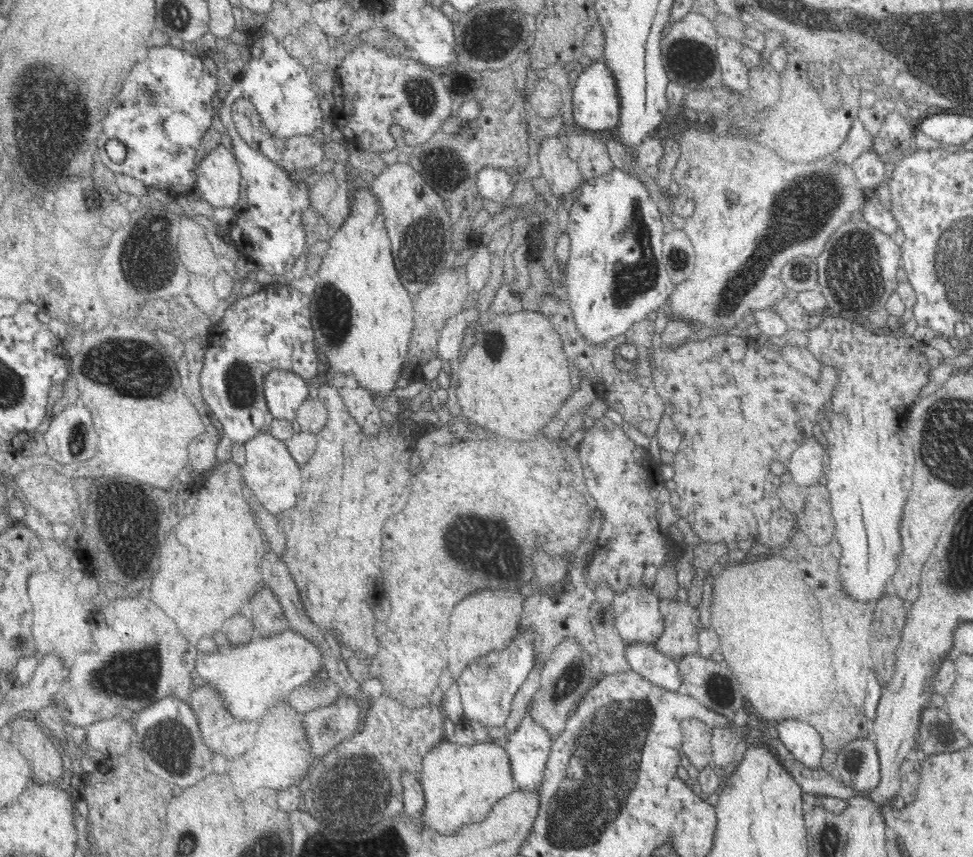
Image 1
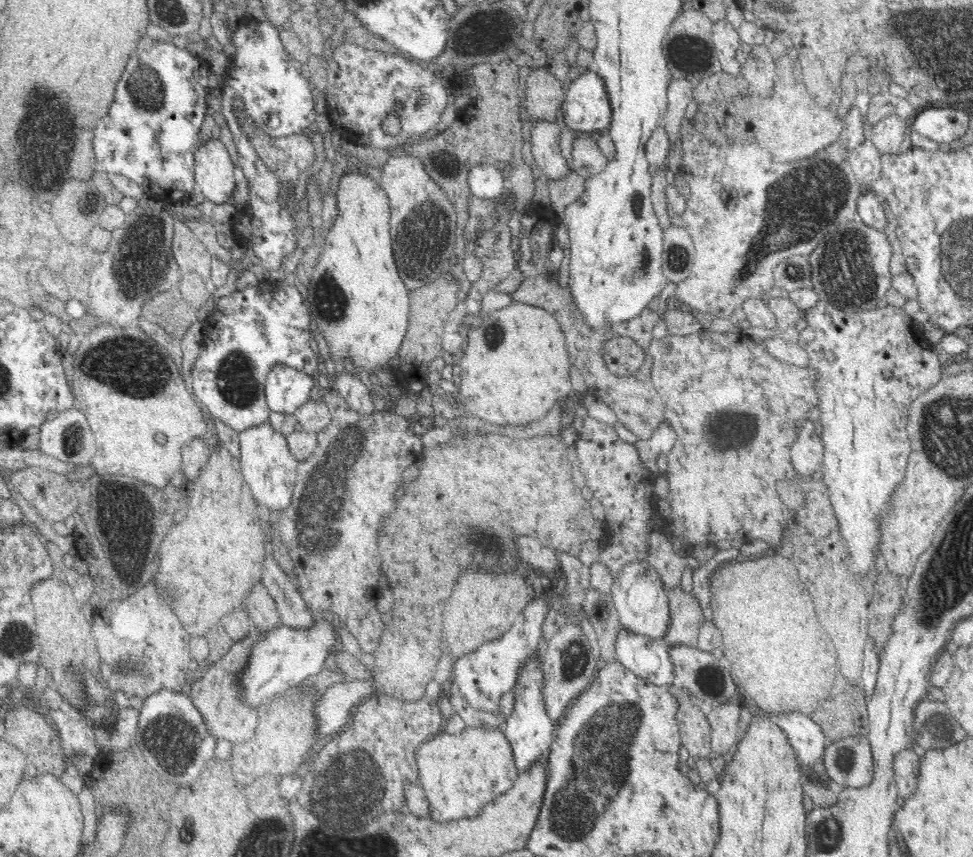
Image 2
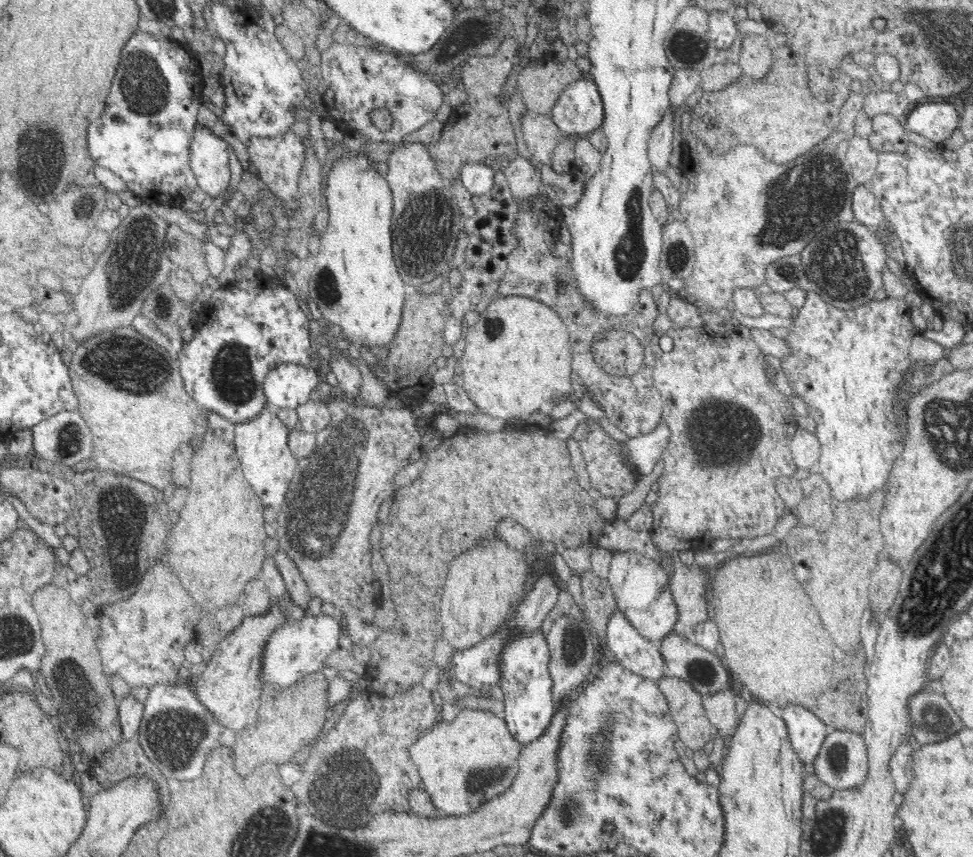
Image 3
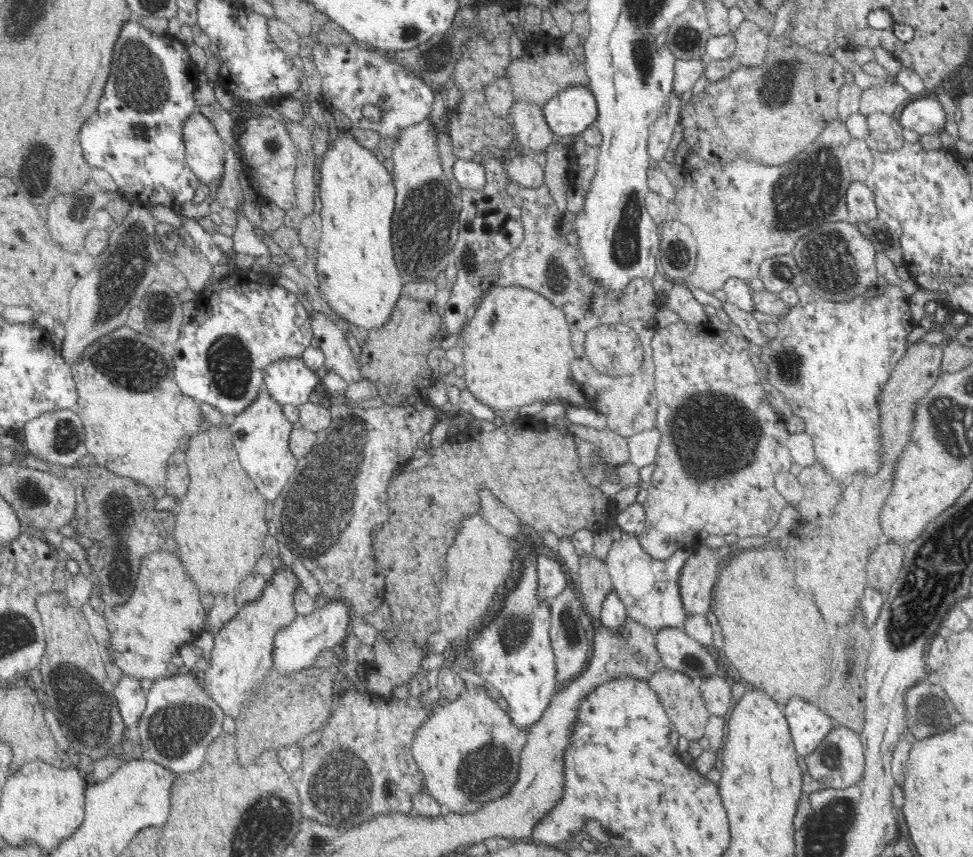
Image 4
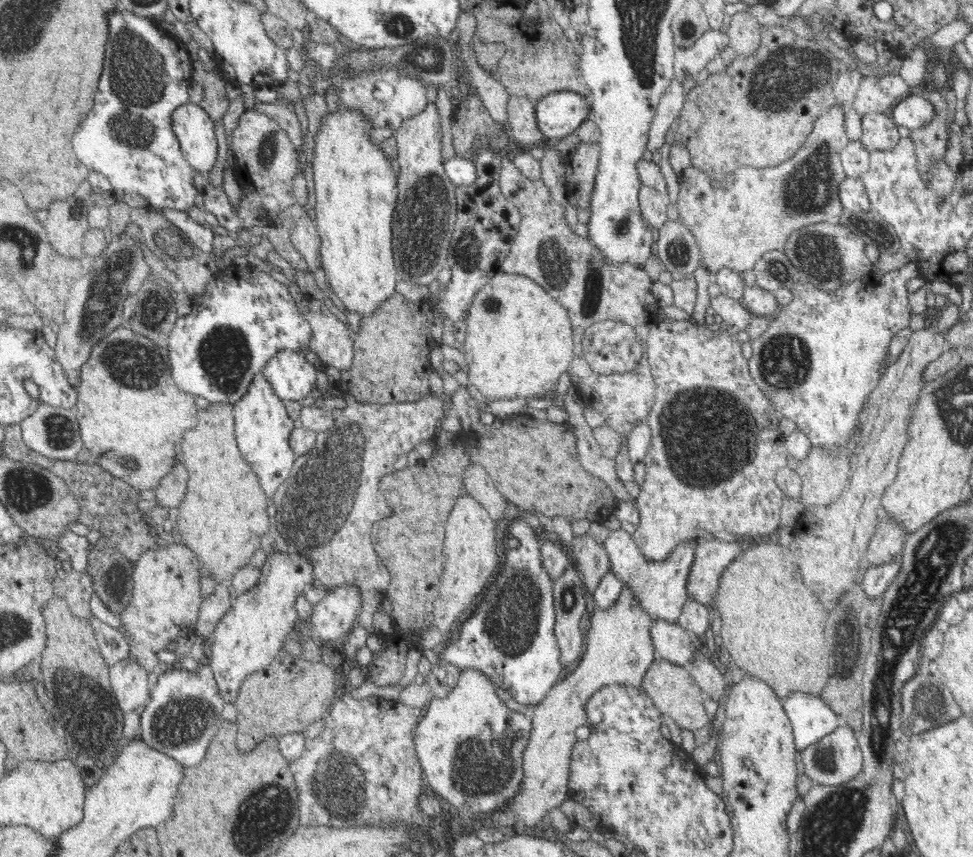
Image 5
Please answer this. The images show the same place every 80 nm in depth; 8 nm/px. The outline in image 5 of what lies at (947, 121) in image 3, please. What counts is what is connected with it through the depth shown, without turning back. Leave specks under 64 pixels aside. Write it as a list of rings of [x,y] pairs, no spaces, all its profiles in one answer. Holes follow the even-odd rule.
[[[913,92],[893,105],[891,116],[897,125],[916,130],[934,118],[934,107],[926,96]]]

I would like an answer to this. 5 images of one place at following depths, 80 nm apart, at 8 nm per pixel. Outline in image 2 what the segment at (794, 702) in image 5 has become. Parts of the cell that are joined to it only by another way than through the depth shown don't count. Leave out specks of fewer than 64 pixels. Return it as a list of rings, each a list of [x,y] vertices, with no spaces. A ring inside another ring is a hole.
[[[786,712],[777,714],[774,721],[787,736],[800,766],[810,768],[824,760],[825,746],[829,738],[808,715],[801,712]]]

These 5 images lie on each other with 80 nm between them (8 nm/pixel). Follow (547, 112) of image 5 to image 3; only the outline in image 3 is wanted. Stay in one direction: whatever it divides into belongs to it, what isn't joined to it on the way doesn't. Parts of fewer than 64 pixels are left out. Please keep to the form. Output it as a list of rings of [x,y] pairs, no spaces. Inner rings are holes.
[[[591,78],[572,82],[561,91],[550,115],[564,135],[587,134],[598,130],[604,120],[604,105],[596,84]]]

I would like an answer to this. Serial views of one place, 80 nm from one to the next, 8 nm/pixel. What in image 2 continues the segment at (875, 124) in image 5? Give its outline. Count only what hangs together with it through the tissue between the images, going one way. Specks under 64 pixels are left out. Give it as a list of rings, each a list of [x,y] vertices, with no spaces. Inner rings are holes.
[[[889,114],[881,118],[876,125],[872,126],[872,134],[871,134],[871,143],[875,146],[875,148],[880,153],[881,158],[881,166],[882,166],[882,158],[886,156],[886,154],[906,154],[906,152],[910,152],[912,150],[911,140],[909,132],[909,121],[902,120],[896,116],[896,114]]]

